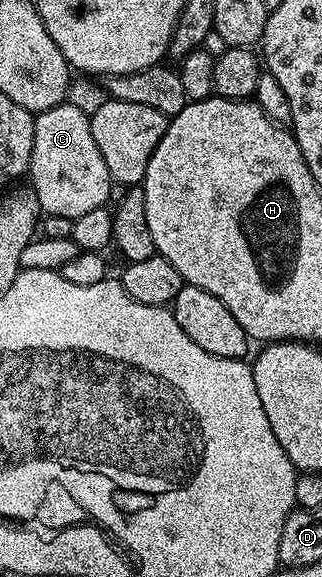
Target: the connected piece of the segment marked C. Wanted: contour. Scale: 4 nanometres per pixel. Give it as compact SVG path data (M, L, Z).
M64 102L35 116L29 186L37 194L37 202L46 215L69 218L71 221L81 218L81 214L89 214L89 210L97 210L108 203L113 181L105 166L105 158L101 158L101 150L97 150L97 142L93 142L91 117L77 110L77 106Z

